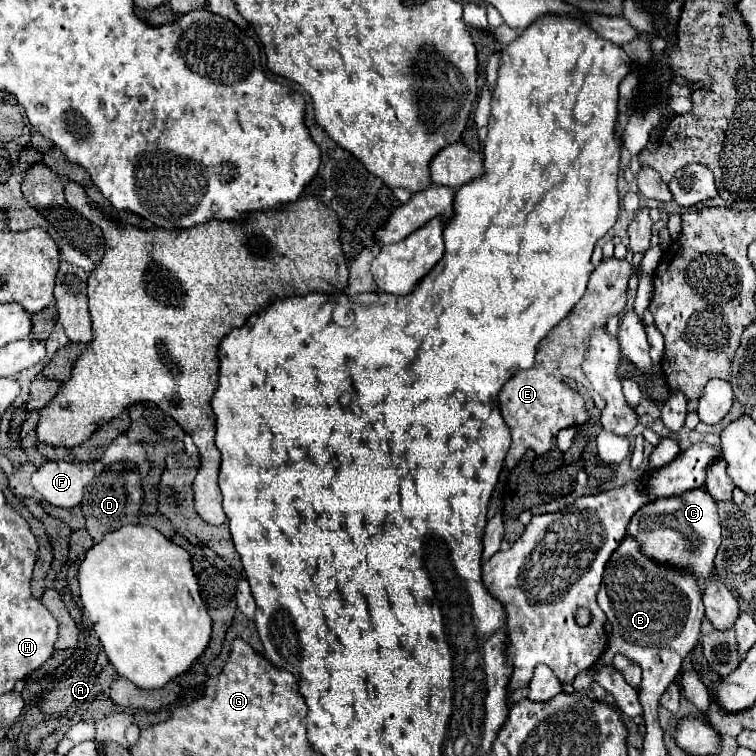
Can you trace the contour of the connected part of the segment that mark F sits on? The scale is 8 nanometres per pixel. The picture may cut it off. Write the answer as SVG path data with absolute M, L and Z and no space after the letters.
M47 462L33 476L31 486L53 506L75 508L83 500L85 486L93 480L93 464L83 462Z

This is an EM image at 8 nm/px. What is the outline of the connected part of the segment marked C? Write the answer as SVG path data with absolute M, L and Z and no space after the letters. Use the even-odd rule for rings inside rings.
M705 488L683 492L681 496L657 498L637 510L637 516L629 522L629 536L641 544L645 556L653 556L657 564L669 564L669 568L689 568L697 580L707 580L713 572L713 560L721 544L721 524L717 514L717 502Z

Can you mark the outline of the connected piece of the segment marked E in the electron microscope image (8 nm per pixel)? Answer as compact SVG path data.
M609 258L609 260L601 260L601 264L591 272L589 282L587 282L587 292L583 294L583 298L575 304L575 308L571 310L571 314L561 320L537 346L537 354L535 354L535 366L525 370L525 372L517 372L499 392L499 410L503 414L503 420L507 422L509 430L511 430L511 448L507 452L505 458L505 468L507 472L511 472L517 462L521 460L521 456L527 450L533 450L537 456L549 452L553 448L553 442L557 438L557 434L563 428L571 428L571 426L583 426L587 422L587 408L585 408L585 400L581 394L581 388L589 388L587 378L581 372L581 360L585 356L585 344L589 338L589 332L593 326L605 326L607 318L613 314L623 314L625 304L627 304L627 282L633 274L633 266L625 260L619 258Z

